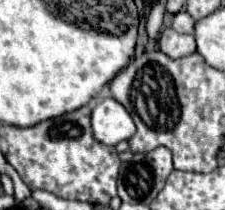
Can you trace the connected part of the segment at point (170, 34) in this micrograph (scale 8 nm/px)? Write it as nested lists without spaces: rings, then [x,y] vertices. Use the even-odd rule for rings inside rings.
[[[166,27],[166,29],[162,29],[162,33],[158,37],[158,49],[164,51],[168,57],[178,59],[178,57],[194,53],[196,41],[194,41],[194,35],[176,33],[172,27]]]

